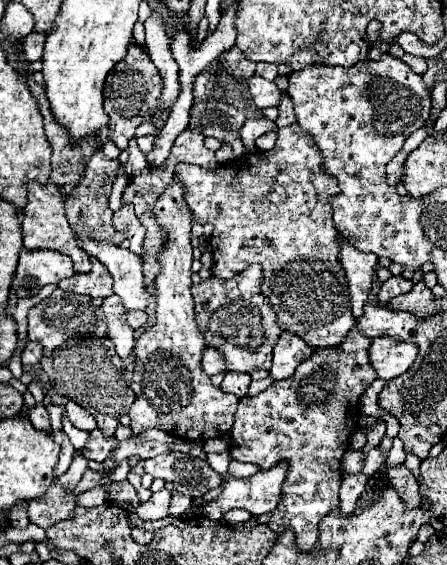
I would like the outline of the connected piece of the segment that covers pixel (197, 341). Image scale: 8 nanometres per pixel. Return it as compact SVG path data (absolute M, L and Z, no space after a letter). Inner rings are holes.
M174 176L172 184L156 200L154 216L164 236L164 244L158 252L160 272L154 280L156 322L138 336L134 346L136 366L130 388L134 390L136 400L128 416L132 420L130 428L134 434L140 434L148 428L158 428L184 440L204 442L208 438L218 438L232 428L238 398L212 386L210 376L206 376L200 368L200 358L206 344L204 336L194 324L194 302L190 296L192 212L184 196L184 184L180 184L178 176Z

